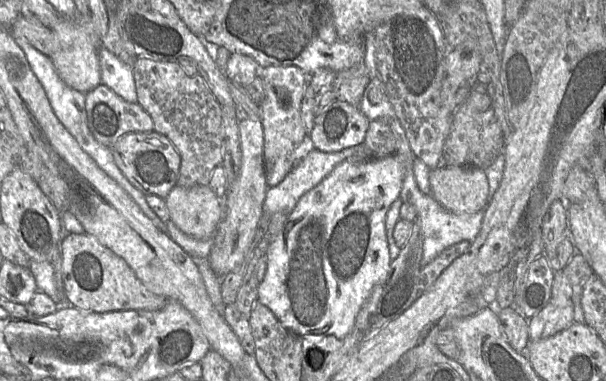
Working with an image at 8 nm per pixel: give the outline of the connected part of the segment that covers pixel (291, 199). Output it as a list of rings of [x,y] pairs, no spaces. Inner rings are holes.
[[[356,147],[325,153],[313,149],[306,158],[276,187],[267,190],[264,215],[285,213],[289,216],[299,200],[316,187],[340,163],[357,158]]]

